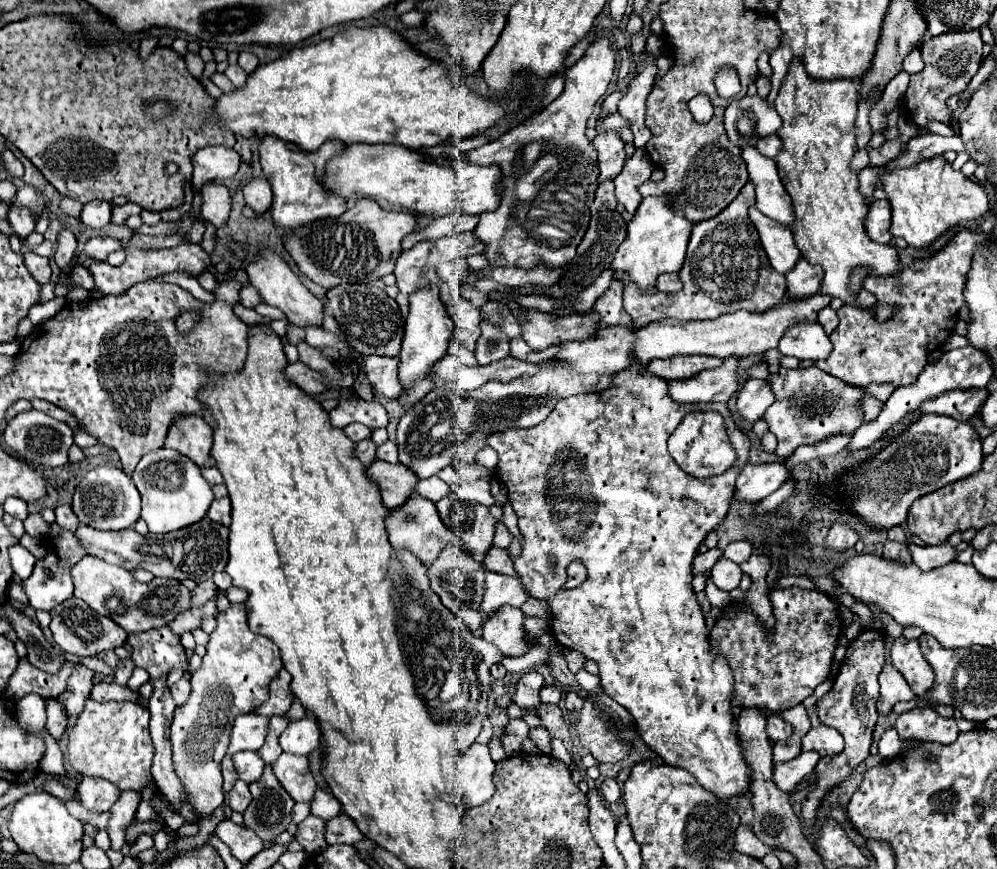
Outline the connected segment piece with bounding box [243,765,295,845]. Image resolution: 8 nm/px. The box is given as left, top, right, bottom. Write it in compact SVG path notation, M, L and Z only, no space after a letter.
M265 765L263 775L253 781L249 789L253 801L243 813L245 827L255 831L263 845L273 845L275 837L291 823L291 809L295 801L273 775L273 765Z

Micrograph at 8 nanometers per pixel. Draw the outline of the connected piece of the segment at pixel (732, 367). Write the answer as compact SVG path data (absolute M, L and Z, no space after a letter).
M725 359L719 369L703 371L689 379L667 381L669 397L677 403L727 403L737 391L737 359Z

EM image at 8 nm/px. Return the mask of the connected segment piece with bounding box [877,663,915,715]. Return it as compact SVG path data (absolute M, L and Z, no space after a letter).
M889 663L883 667L879 675L879 685L881 685L881 695L877 699L877 711L889 713L897 701L911 701L915 699L915 693L911 691L909 683L895 671Z

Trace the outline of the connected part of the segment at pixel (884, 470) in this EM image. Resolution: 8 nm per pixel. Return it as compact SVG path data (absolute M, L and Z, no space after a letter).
M923 415L905 431L905 443L891 443L875 455L875 459L863 465L863 469L843 475L839 493L845 505L865 517L869 525L891 529L905 521L915 499L977 473L981 463L981 437L967 421L955 421L943 415Z

